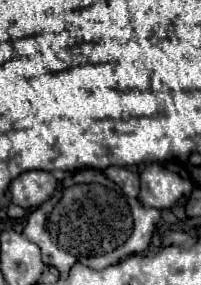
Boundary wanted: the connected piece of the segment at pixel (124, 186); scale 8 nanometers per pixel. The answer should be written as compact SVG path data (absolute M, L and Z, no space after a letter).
M108 167L104 171L104 175L108 175L108 179L112 179L128 197L138 197L140 191L140 179L136 173L124 169L124 167Z

